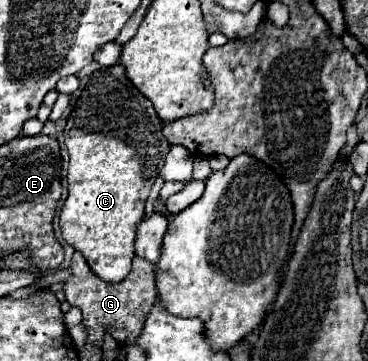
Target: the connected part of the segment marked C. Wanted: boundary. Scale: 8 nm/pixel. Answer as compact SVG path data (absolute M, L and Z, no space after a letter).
M122 64L100 68L96 74L82 78L80 96L76 98L64 128L64 144L70 154L70 166L68 198L60 212L60 230L64 240L86 258L90 270L108 284L122 282L130 272L130 262L134 258L134 232L138 220L144 216L148 192L168 154L168 144L160 128L162 122L152 102L134 88Z

